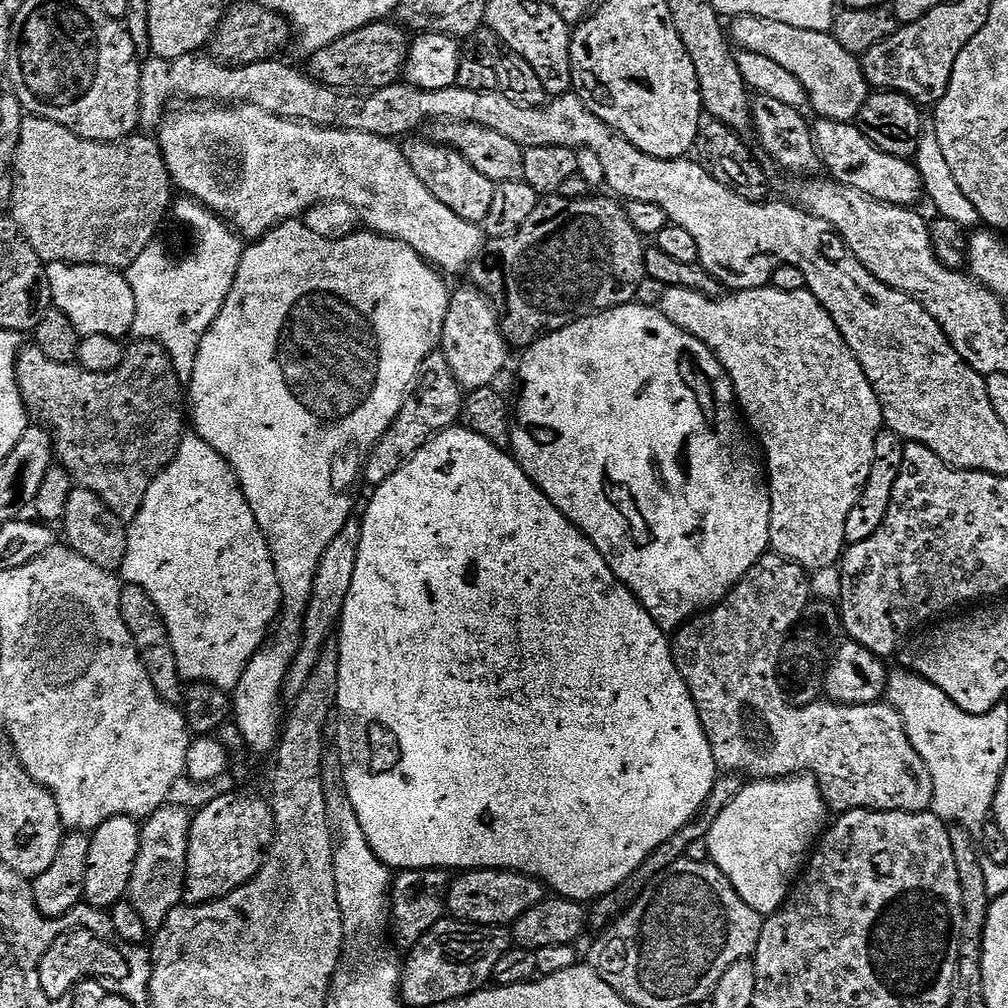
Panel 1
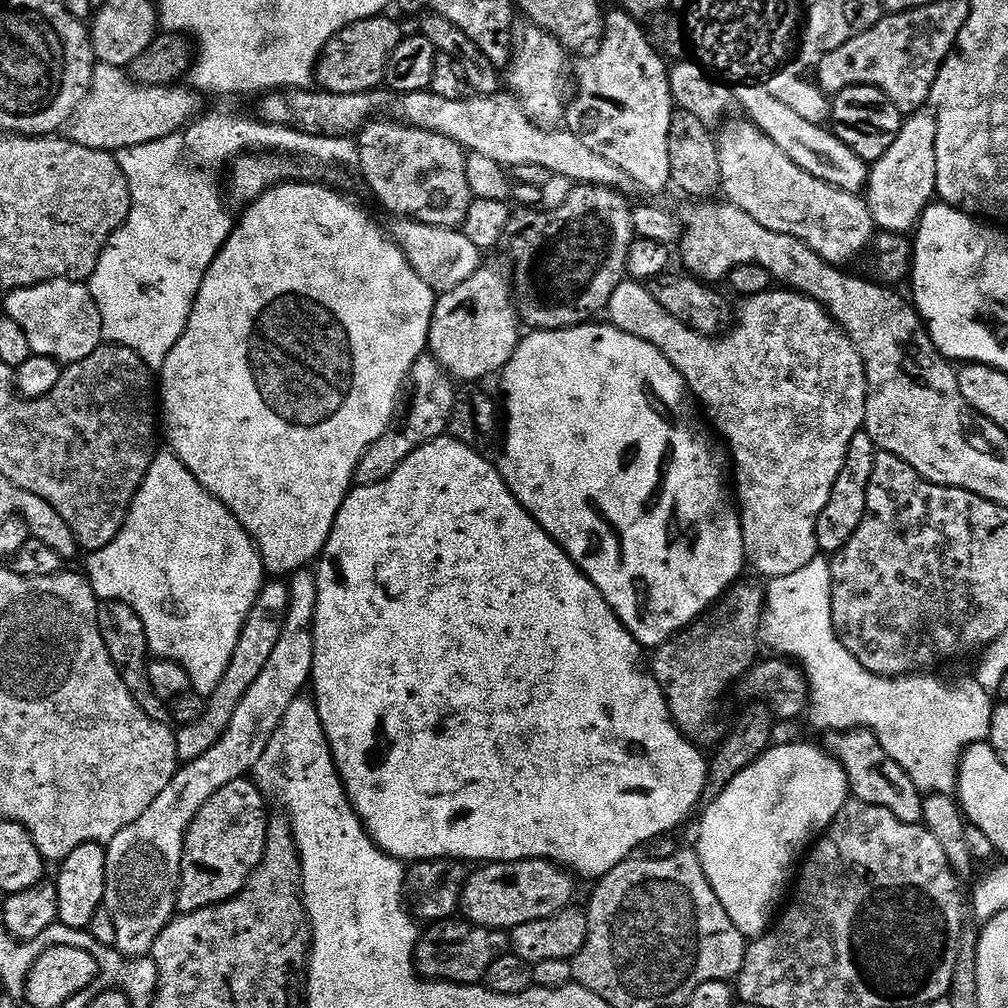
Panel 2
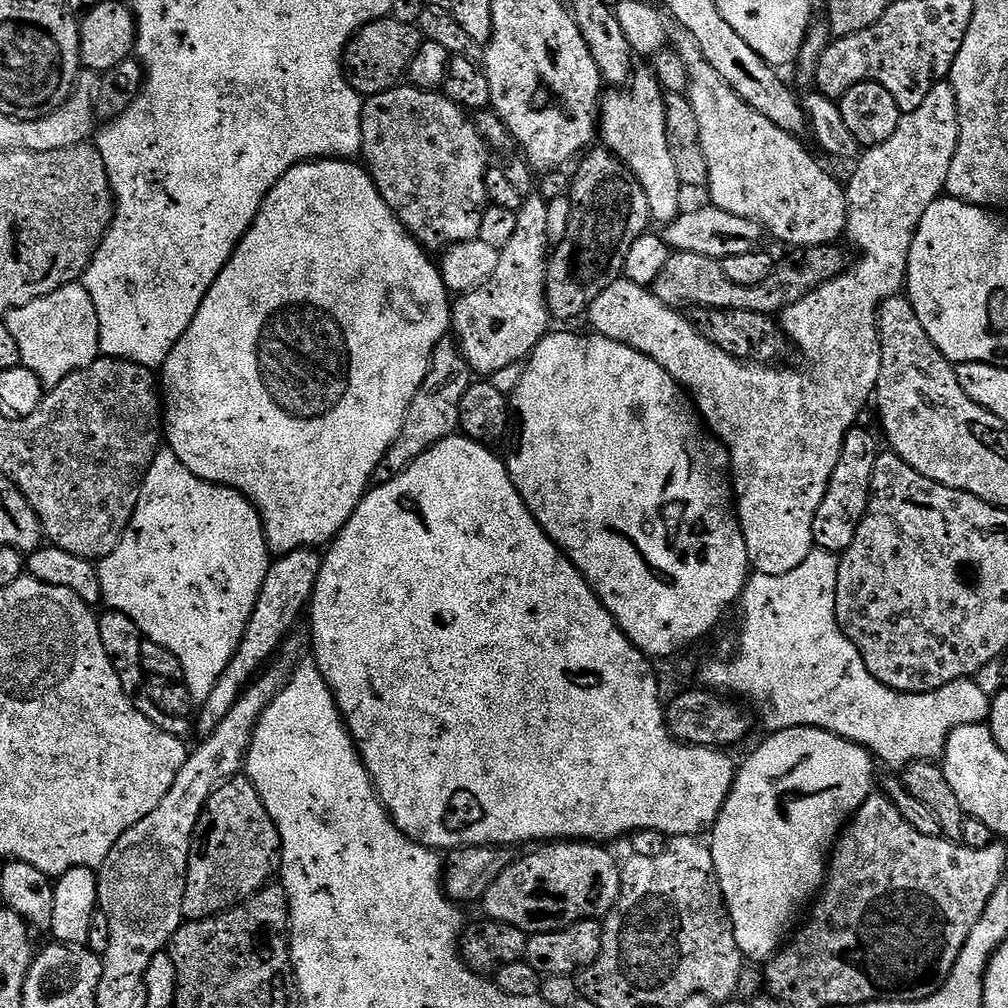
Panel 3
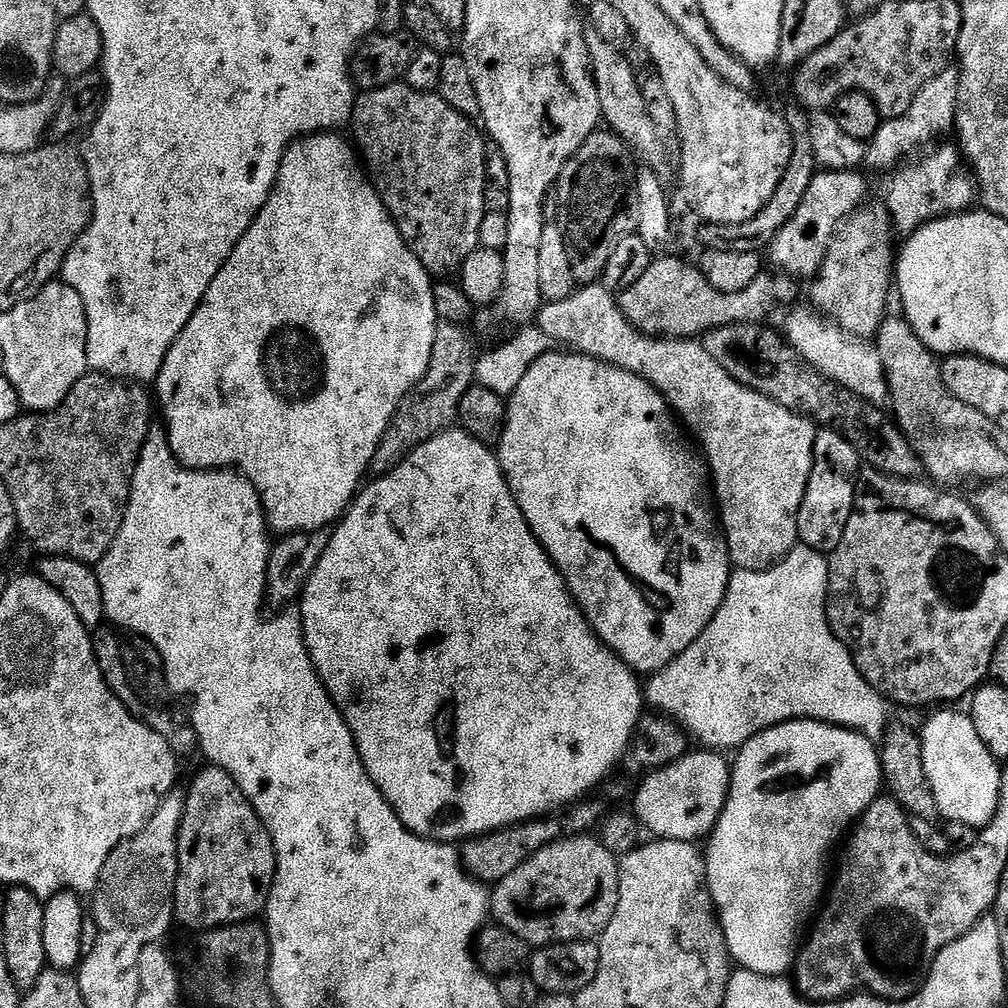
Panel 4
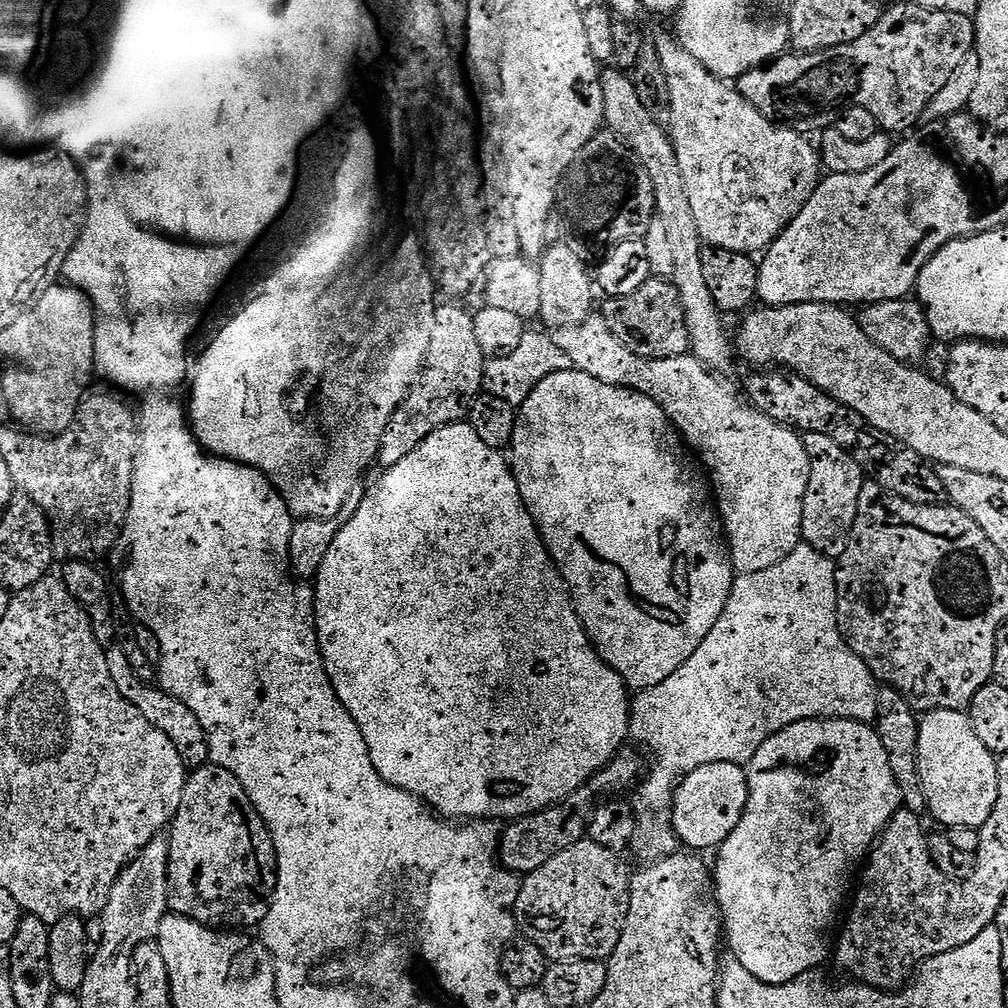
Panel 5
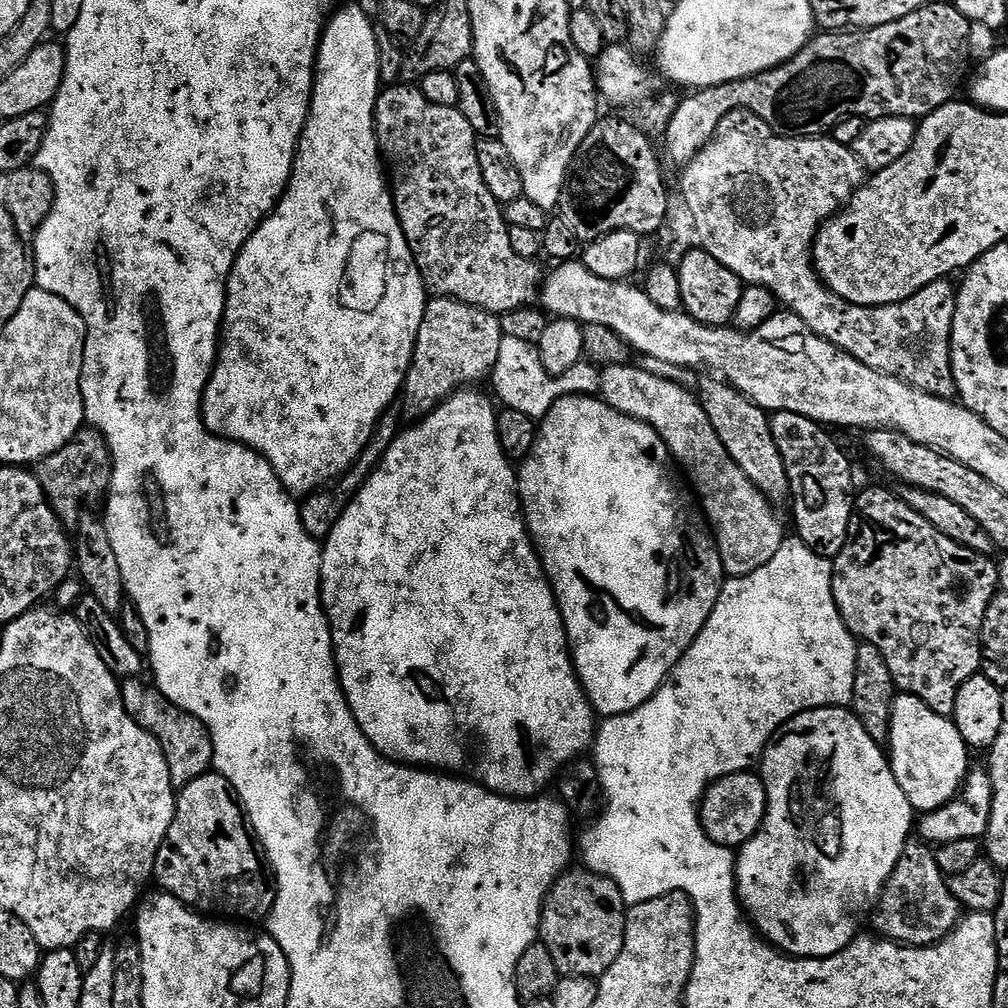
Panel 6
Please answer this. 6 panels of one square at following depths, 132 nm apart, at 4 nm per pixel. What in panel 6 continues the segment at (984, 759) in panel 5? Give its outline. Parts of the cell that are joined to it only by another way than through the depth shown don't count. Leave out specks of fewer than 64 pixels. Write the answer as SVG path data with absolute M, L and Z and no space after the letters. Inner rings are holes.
M897 695L892 705L890 763L898 786L902 786L902 794L906 794L917 813L936 812L957 799L968 779L968 755L969 746L951 718L930 710L918 698Z

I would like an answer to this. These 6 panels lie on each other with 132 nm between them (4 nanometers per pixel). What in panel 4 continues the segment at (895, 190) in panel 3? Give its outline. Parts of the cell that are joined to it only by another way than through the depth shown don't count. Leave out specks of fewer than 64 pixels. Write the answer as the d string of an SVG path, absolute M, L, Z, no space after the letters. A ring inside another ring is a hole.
M949 70L944 72L940 76L936 76L925 86L920 92L920 97L914 103L908 113L905 116L899 116L897 120L884 120L880 125L878 134L875 140L871 141L871 163L876 163L880 168L888 168L887 170L892 170L901 163L899 162L903 156L908 156L911 152L916 152L919 150L923 144L931 145L933 142L931 140L936 140L939 136L944 136L949 131L950 133L955 129L956 126L956 114L960 107L960 77L955 71ZM883 211L863 212L851 217L848 233L829 247L812 300L825 317L835 320L841 328L860 338L872 338L889 315L888 291L894 288L894 228ZM584 286L567 300L545 303L538 313L538 327L553 345L565 344L568 347L565 349L575 350L579 355L592 356L603 364L612 364L641 376L663 394L668 407L686 428L688 423L687 431L692 431L700 439L699 447L706 457L714 485L714 500L718 505L724 539L728 542L728 555L737 569L765 572L791 554L800 538L798 516L811 480L812 464L816 461L818 428L813 421L742 386L735 376L722 370L722 366L710 358L703 343L695 339L665 340L642 335L624 316L617 297L603 286Z

